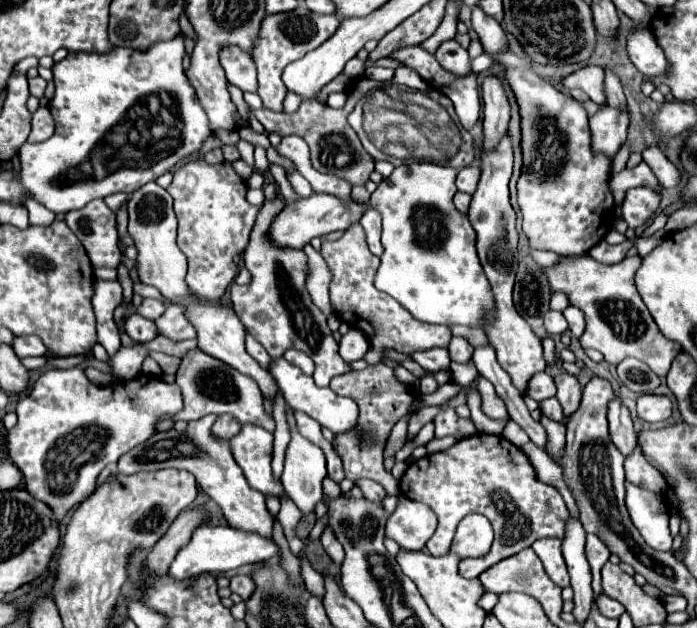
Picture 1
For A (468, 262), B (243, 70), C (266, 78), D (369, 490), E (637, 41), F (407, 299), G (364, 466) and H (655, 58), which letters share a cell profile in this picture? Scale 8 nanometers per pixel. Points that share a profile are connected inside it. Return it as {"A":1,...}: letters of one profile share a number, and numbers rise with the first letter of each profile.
{"A":1,"B":2,"C":3,"D":4,"E":5,"F":1,"G":6,"H":5}

